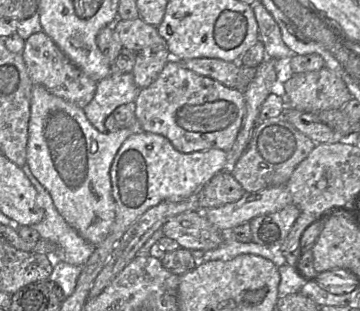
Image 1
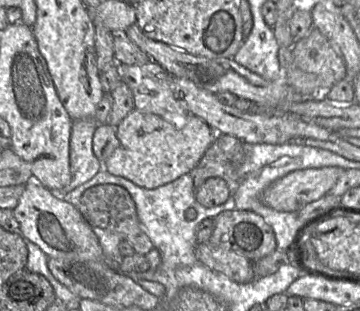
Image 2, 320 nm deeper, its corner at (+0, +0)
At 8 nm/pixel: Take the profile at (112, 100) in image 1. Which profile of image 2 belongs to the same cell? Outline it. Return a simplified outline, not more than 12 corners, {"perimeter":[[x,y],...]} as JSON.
{"perimeter":[[95,118],[73,121],[71,182],[64,195],[91,180],[102,163],[93,152]]}

